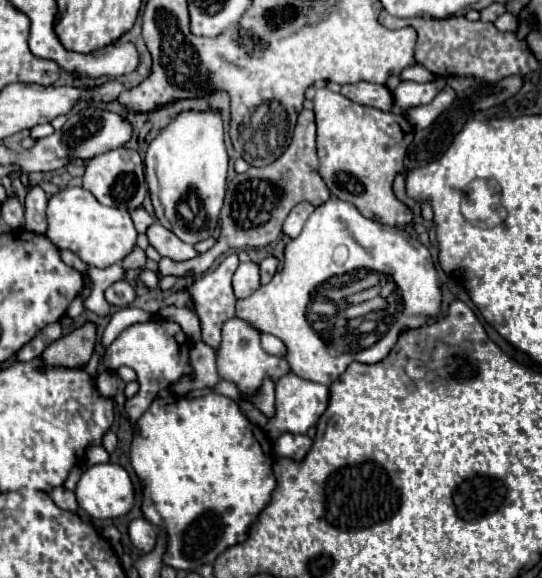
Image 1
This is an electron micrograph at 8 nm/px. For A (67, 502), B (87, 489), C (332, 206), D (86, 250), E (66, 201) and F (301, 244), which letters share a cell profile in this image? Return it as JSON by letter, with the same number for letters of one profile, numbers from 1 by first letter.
{"A":1,"B":2,"C":3,"D":4,"E":4,"F":3}

